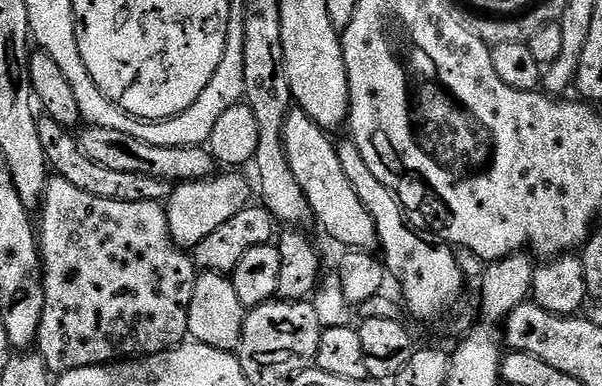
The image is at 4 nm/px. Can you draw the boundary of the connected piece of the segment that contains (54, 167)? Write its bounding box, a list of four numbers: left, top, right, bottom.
[37,115,173,203]

